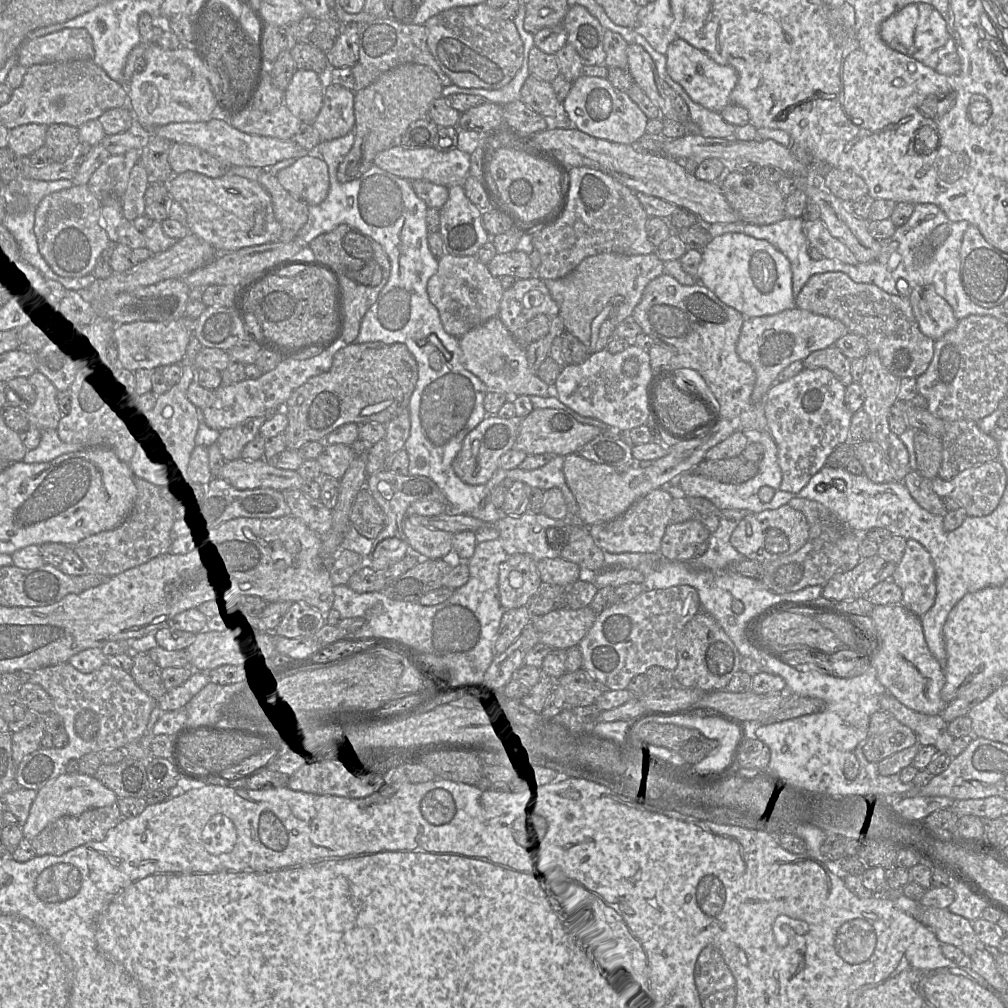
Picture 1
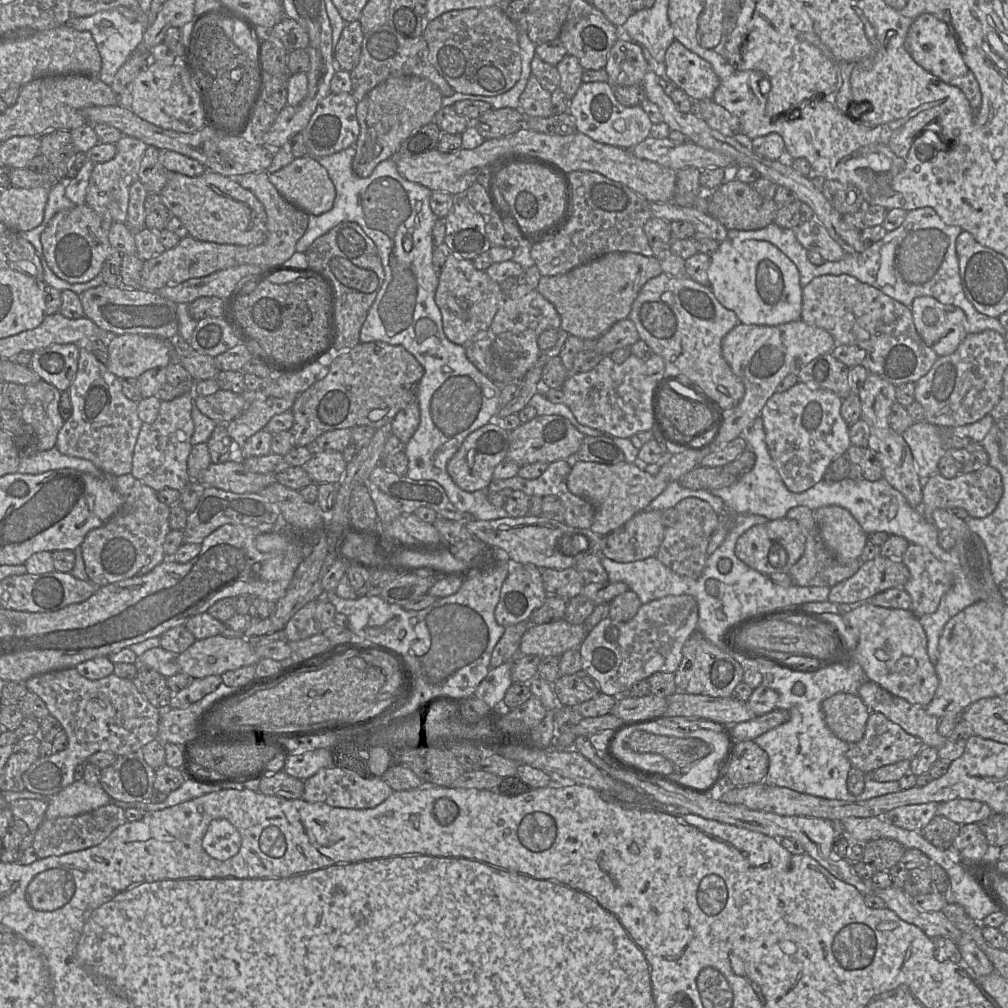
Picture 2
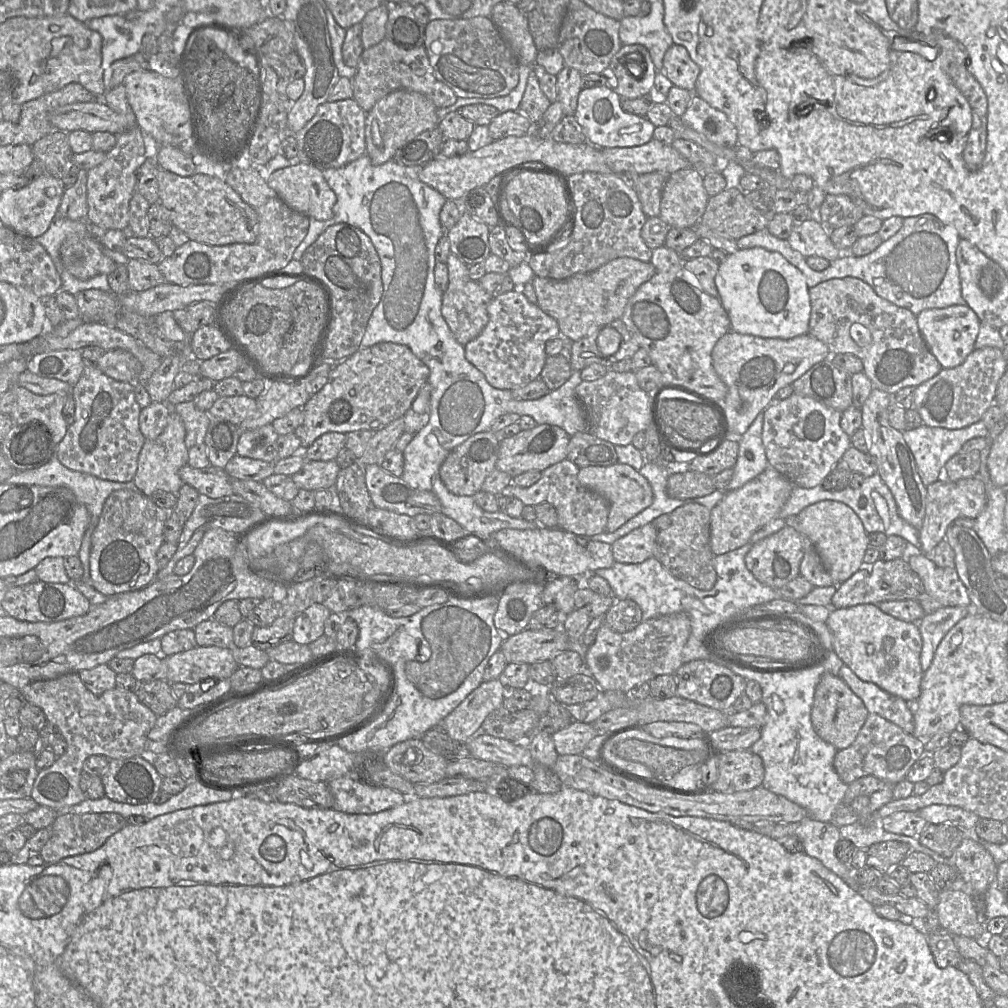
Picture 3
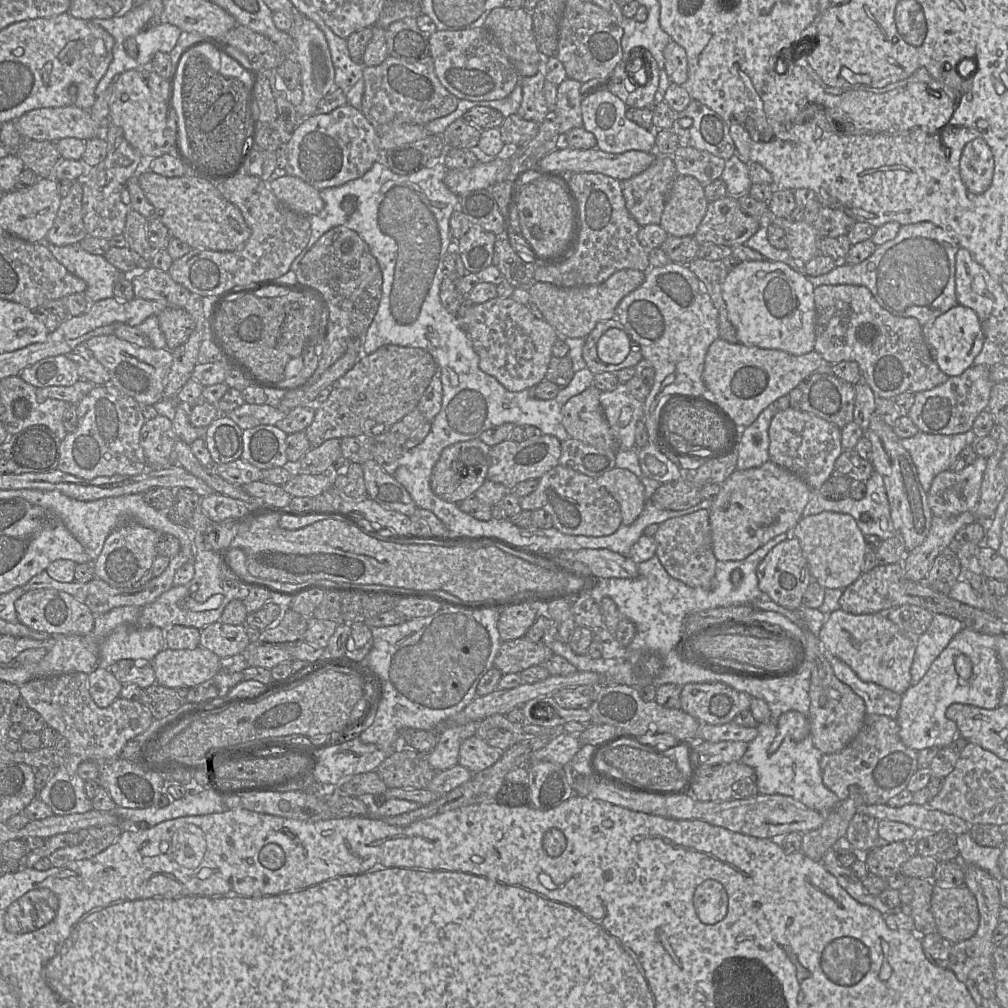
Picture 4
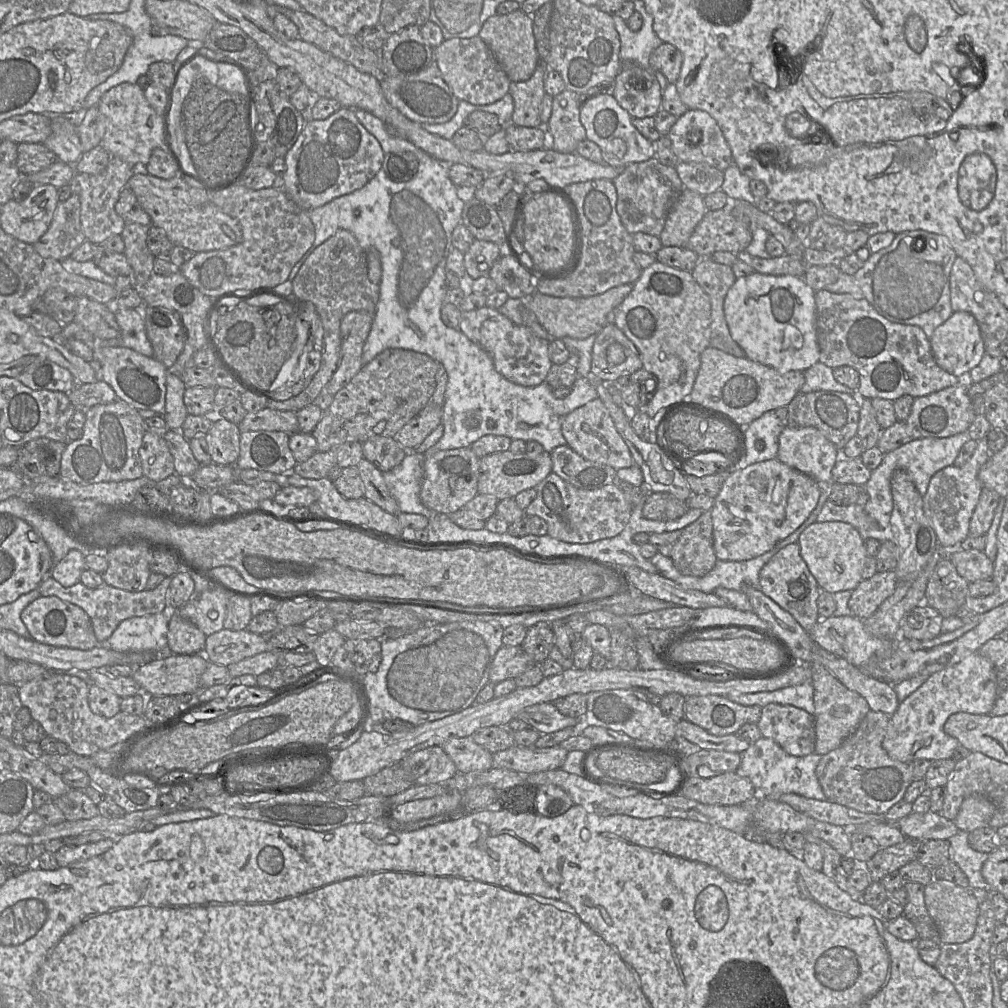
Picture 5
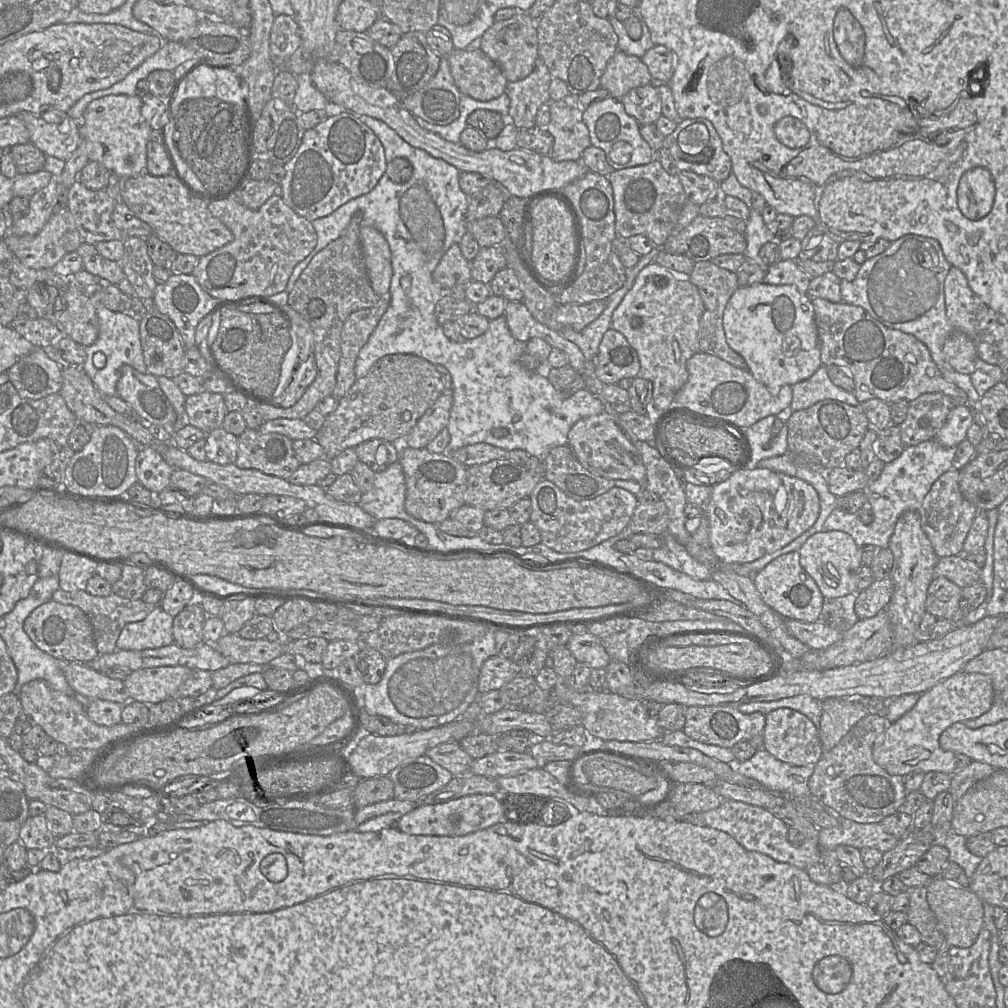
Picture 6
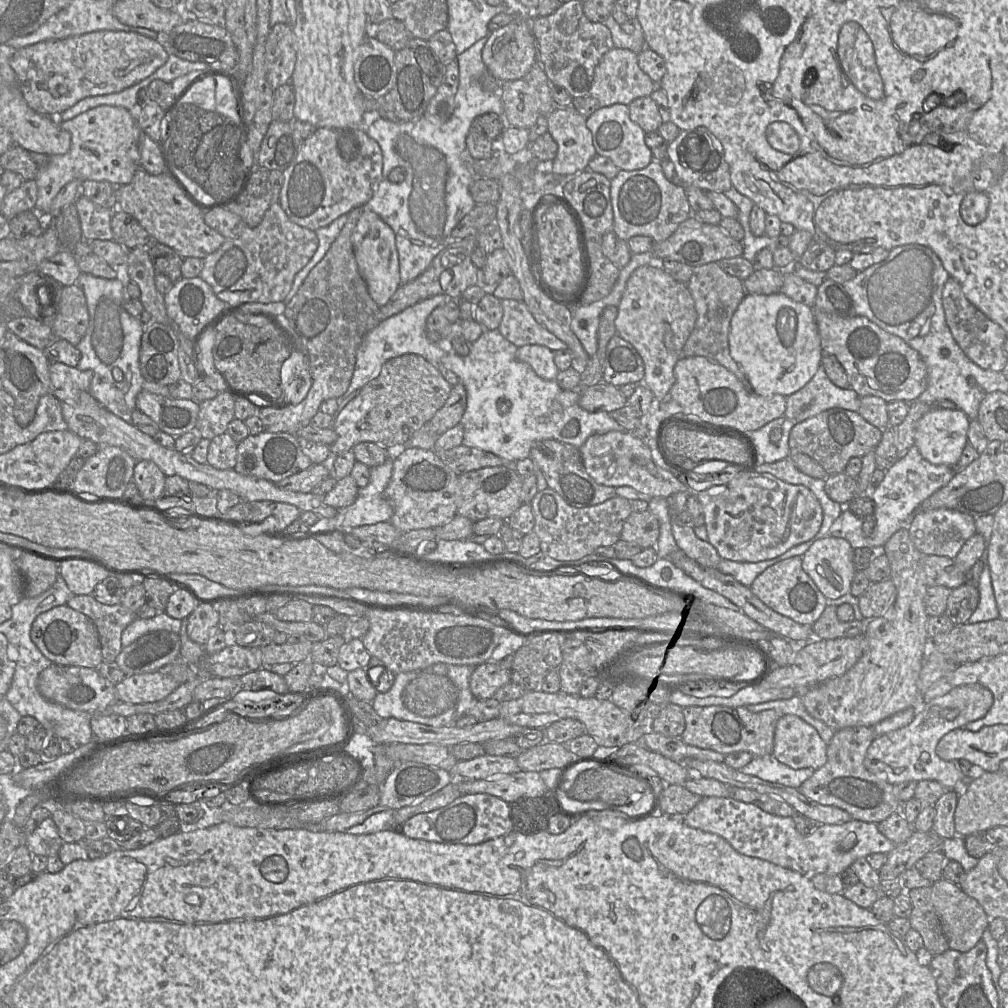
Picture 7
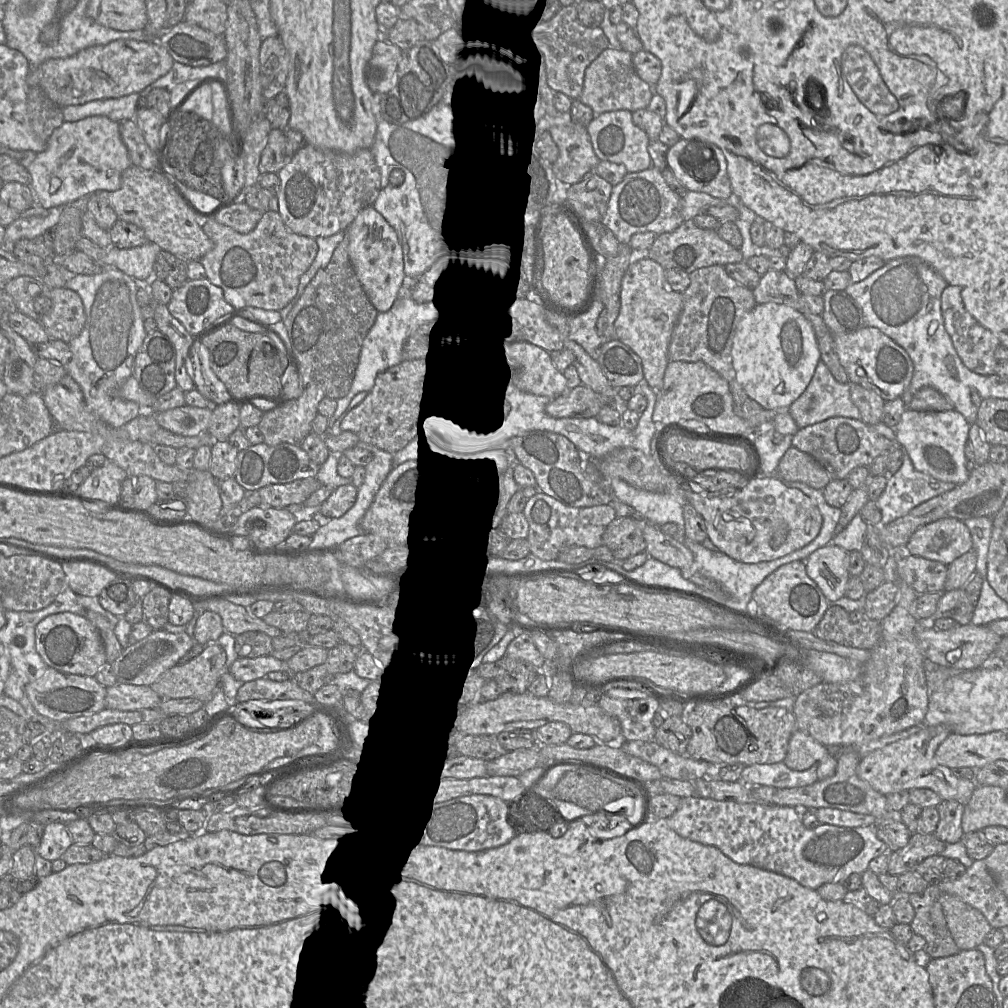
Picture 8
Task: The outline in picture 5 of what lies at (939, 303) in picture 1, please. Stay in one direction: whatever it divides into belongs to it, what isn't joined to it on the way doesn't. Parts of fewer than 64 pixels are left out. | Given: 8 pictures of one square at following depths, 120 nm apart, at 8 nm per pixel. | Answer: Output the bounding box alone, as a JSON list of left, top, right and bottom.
[929,311,985,379]

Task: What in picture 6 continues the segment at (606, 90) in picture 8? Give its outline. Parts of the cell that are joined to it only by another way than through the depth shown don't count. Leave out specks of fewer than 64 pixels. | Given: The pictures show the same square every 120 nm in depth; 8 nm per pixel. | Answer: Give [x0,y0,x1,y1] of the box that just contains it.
[600,50,652,100]

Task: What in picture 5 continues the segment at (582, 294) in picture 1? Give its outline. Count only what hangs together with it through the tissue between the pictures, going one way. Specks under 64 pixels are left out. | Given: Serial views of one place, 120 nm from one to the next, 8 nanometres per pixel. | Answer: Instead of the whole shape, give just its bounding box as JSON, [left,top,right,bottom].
[521,284,633,339]

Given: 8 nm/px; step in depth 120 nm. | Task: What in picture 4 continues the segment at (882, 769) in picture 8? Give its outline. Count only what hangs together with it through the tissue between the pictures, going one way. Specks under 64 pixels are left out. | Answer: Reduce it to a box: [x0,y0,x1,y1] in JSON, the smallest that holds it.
[896,627,1003,751]

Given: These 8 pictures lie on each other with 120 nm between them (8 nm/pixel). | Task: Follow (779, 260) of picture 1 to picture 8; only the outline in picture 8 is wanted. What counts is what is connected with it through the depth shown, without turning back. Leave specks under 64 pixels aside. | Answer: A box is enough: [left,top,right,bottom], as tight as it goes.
[732,302,820,411]

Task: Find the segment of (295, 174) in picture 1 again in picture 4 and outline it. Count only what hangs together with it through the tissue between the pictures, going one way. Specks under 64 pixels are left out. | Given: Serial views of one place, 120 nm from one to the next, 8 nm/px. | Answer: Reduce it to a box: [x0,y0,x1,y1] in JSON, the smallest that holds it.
[268,174,324,215]

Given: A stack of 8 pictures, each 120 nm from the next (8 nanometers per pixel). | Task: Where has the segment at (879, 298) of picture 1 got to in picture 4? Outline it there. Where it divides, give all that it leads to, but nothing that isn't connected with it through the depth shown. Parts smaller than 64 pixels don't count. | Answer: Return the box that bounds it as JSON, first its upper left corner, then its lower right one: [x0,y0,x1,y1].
[814,284,949,399]

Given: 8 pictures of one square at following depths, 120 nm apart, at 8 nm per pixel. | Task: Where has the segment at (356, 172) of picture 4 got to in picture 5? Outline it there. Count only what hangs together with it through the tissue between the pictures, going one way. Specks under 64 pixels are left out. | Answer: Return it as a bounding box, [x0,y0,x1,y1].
[282,107,384,210]

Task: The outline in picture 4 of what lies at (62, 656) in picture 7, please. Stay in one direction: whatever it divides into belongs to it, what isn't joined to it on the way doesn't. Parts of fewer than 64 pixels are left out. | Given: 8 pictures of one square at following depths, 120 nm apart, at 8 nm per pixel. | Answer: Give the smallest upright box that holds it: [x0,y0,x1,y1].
[15,589,94,635]

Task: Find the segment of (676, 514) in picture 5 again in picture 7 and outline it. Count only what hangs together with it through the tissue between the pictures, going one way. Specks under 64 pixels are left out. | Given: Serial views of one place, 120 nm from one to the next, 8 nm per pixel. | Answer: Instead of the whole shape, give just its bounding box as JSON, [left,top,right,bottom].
[620,509,660,549]

